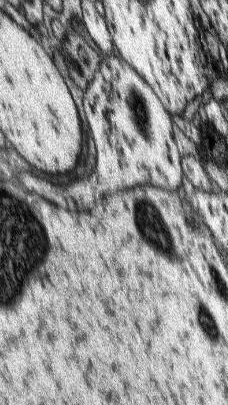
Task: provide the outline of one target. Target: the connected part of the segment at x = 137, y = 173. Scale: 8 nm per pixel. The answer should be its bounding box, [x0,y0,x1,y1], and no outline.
[17,53,182,211]

